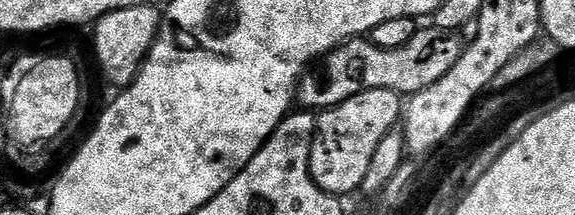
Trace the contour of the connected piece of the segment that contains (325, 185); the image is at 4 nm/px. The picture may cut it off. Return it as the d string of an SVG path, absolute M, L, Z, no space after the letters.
M372 88L366 92L339 102L339 106L326 108L317 116L317 129L313 135L309 169L311 178L323 192L332 196L346 198L360 189L367 165L379 142L398 127L403 116L403 97L400 92Z

